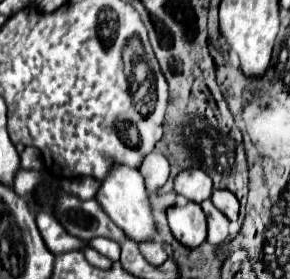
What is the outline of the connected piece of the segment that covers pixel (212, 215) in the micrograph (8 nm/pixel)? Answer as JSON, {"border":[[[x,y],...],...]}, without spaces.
{"border":[[[205,200],[201,204],[203,212],[207,214],[207,228],[209,228],[209,234],[207,234],[207,242],[213,244],[213,246],[219,246],[223,244],[227,238],[229,238],[229,220],[225,218],[225,214],[221,214],[213,204],[209,204],[211,200]]]}

